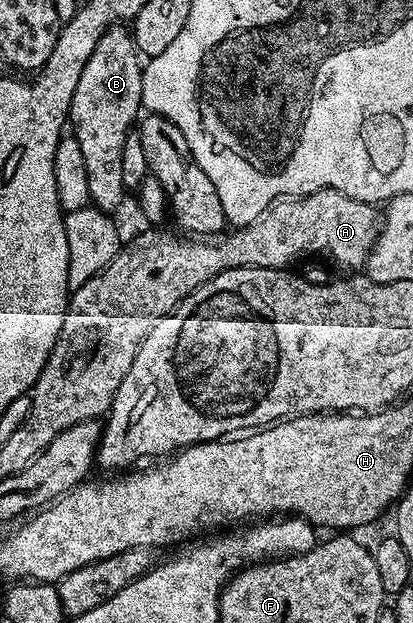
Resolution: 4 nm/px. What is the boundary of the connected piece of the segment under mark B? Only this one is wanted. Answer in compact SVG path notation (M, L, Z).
M117 23L98 39L98 47L86 59L74 99L68 108L71 136L76 138L86 162L86 184L90 187L89 202L95 208L113 211L124 201L126 190L122 183L122 147L133 132L142 113L142 57L132 38L129 26Z

